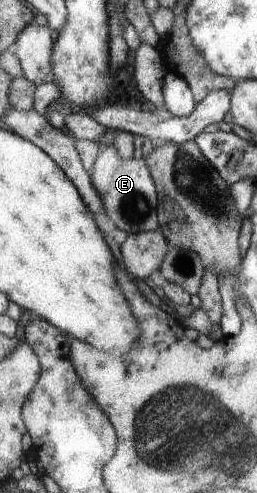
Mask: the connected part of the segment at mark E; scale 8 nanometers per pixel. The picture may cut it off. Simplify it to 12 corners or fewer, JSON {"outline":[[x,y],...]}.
{"outline":[[101,145],[92,181],[125,233],[160,228],[145,158]]}

